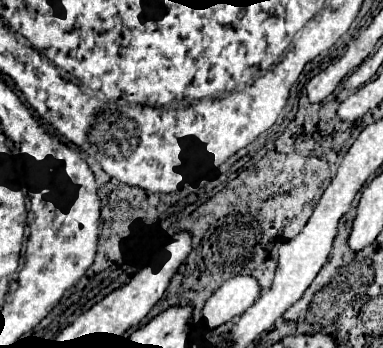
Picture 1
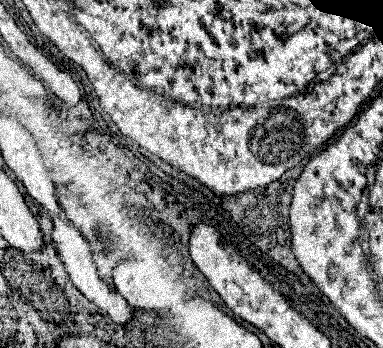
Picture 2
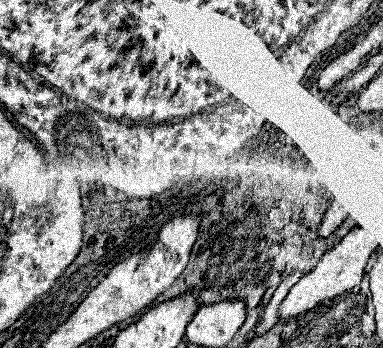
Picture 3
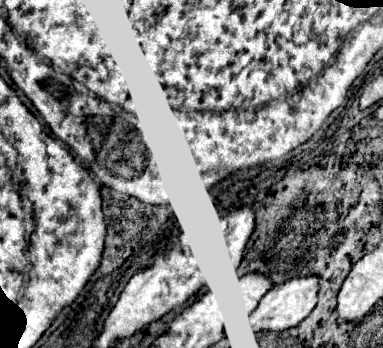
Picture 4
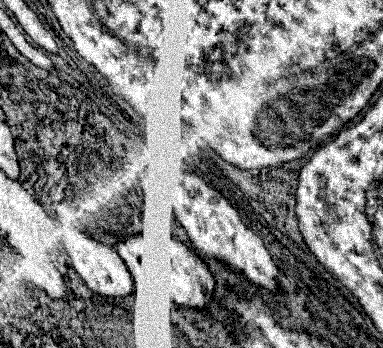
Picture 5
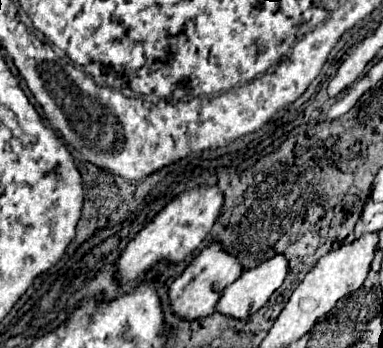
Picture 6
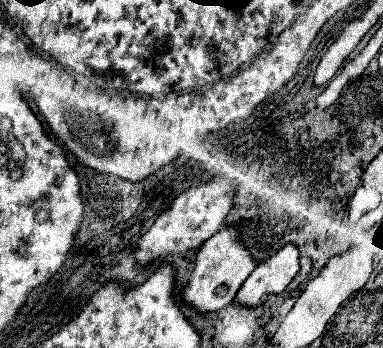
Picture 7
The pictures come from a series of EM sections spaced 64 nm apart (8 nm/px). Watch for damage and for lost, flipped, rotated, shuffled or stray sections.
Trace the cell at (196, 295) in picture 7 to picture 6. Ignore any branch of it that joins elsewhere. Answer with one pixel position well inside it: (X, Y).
(195, 295)

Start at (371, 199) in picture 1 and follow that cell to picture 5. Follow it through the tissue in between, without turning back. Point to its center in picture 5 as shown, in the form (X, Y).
(12, 216)

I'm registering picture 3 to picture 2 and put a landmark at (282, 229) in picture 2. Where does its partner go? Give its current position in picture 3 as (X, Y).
(93, 235)

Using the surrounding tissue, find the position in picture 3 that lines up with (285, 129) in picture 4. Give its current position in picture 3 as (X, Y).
(217, 132)

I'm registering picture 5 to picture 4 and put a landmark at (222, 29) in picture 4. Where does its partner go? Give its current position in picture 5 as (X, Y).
(235, 0)

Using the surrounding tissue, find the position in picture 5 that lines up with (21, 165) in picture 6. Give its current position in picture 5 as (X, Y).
(365, 166)

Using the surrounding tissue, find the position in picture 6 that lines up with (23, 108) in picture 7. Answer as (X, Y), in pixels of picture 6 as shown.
(24, 95)

